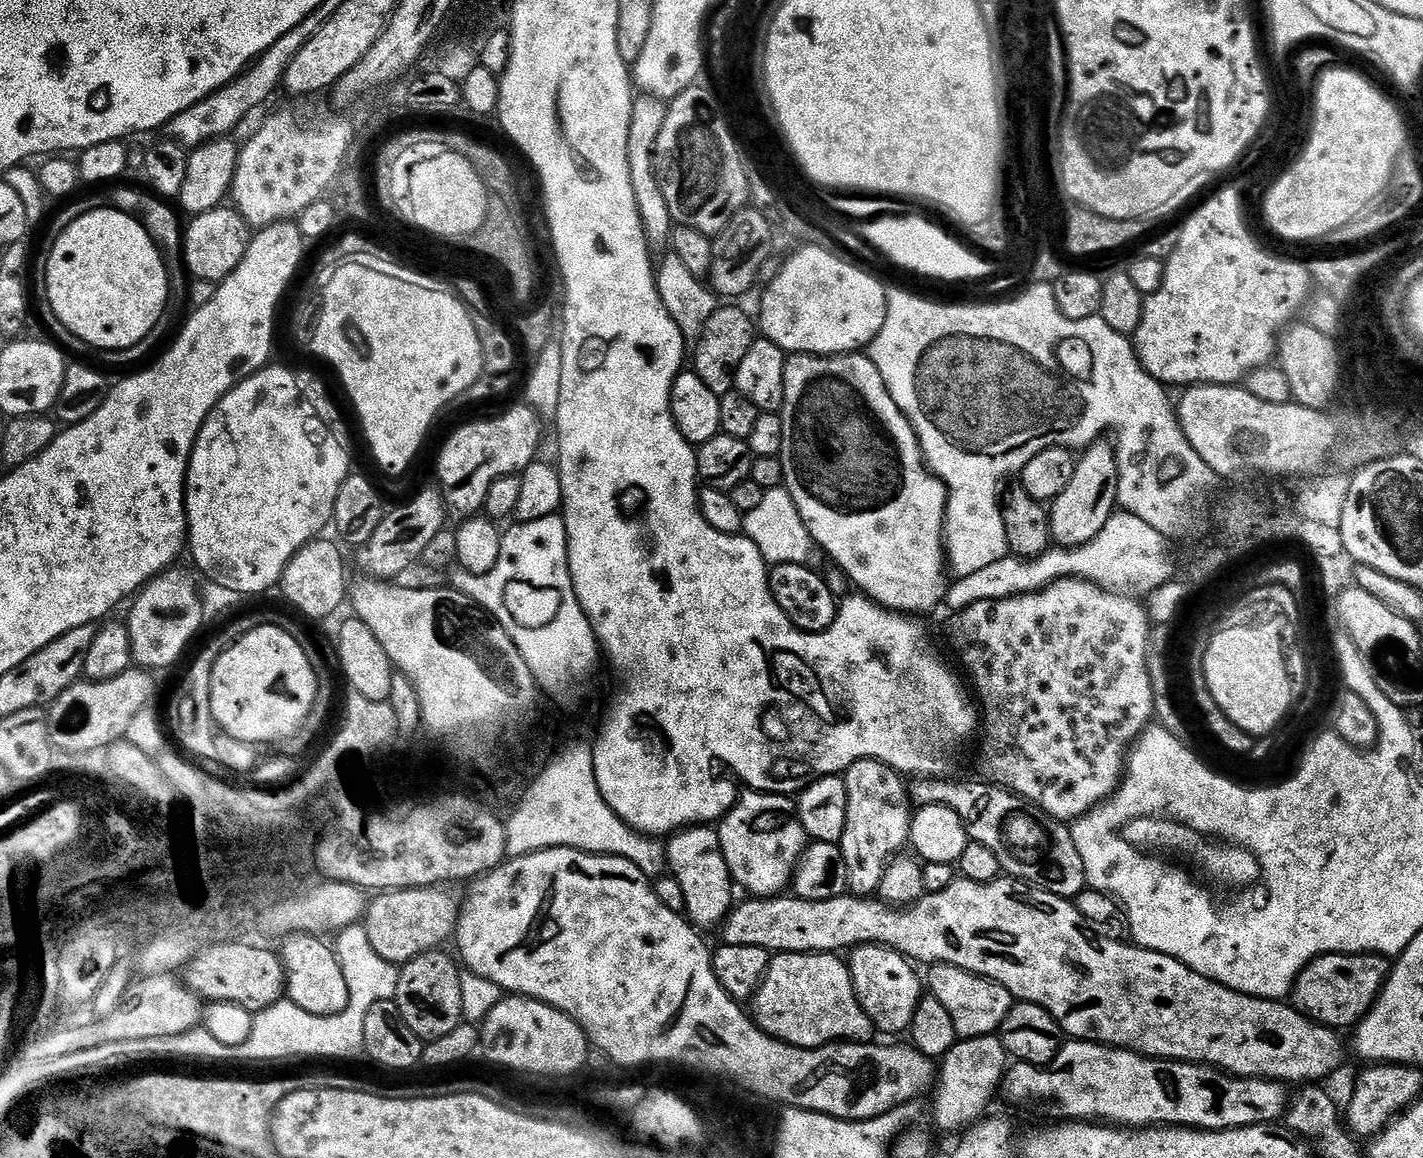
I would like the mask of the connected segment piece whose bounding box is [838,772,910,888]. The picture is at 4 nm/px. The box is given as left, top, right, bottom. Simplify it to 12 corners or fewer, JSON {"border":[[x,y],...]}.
{"border":[[843,773],[848,848],[843,867],[860,888],[908,844],[909,809],[884,804],[868,780]]}

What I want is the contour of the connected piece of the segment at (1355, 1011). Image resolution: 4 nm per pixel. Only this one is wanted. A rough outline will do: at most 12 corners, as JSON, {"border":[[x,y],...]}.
{"border":[[1325,953],[1296,974],[1290,1002],[1350,1026],[1390,971],[1377,953]]}

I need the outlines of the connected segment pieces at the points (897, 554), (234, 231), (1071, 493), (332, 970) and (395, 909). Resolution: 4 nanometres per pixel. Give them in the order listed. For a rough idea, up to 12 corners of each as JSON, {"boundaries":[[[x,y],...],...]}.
{"boundaries":[[[789,355],[782,480],[872,603],[946,593],[947,491],[872,357]],[[223,204],[193,217],[182,260],[193,279],[236,269],[251,227]],[[1104,440],[1083,449],[1051,501],[1046,524],[1061,548],[1094,538],[1102,484],[1115,473]],[[315,935],[283,940],[284,994],[315,1016],[349,994],[335,951]],[[440,886],[381,891],[362,925],[403,966],[456,931]]]}

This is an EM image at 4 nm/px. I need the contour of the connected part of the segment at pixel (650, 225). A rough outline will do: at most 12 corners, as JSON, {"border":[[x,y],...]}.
{"border":[[633,99],[630,186],[652,242],[674,227],[654,163],[665,101]]}

